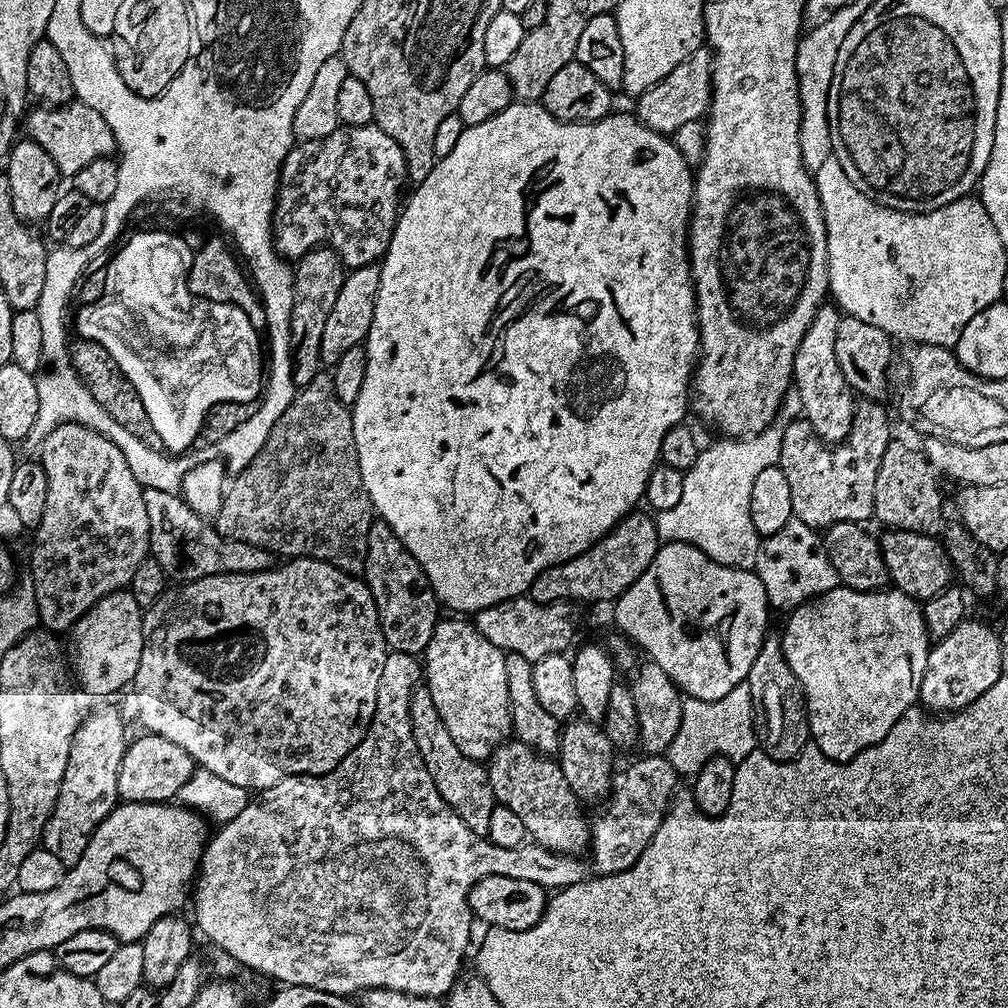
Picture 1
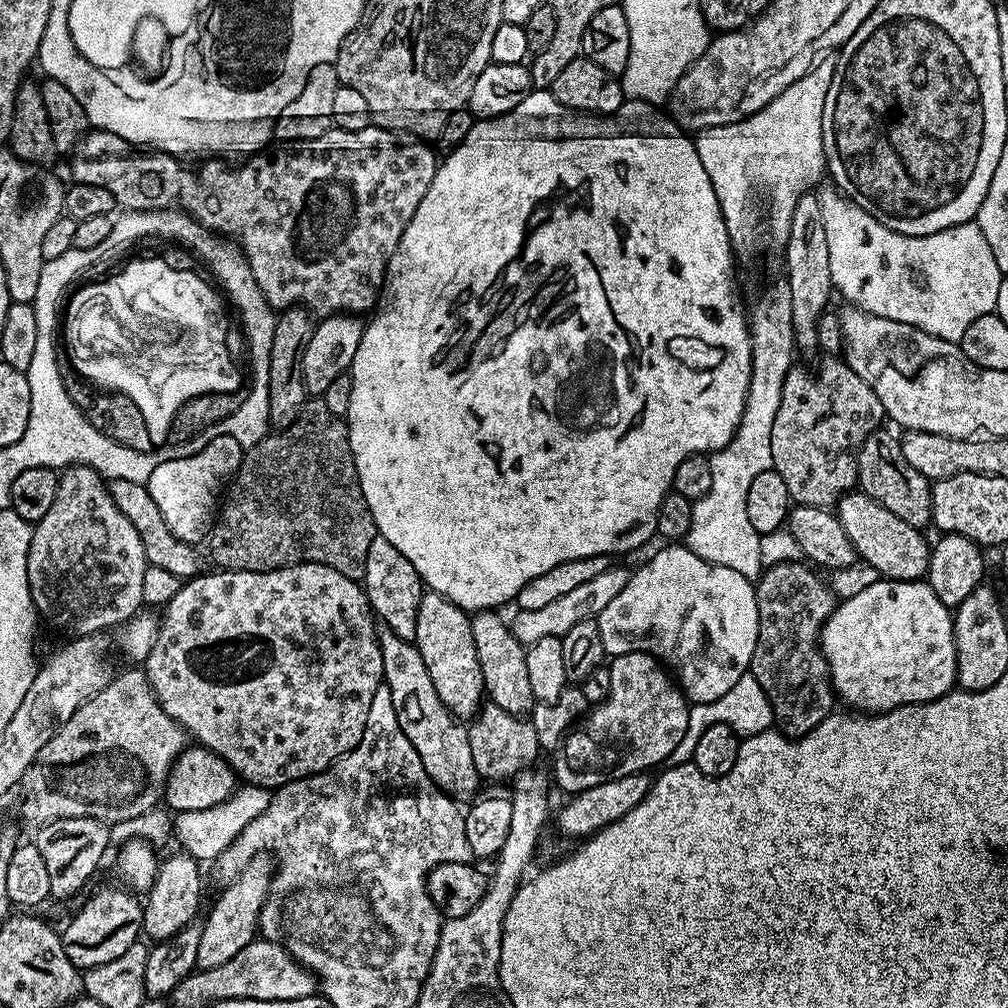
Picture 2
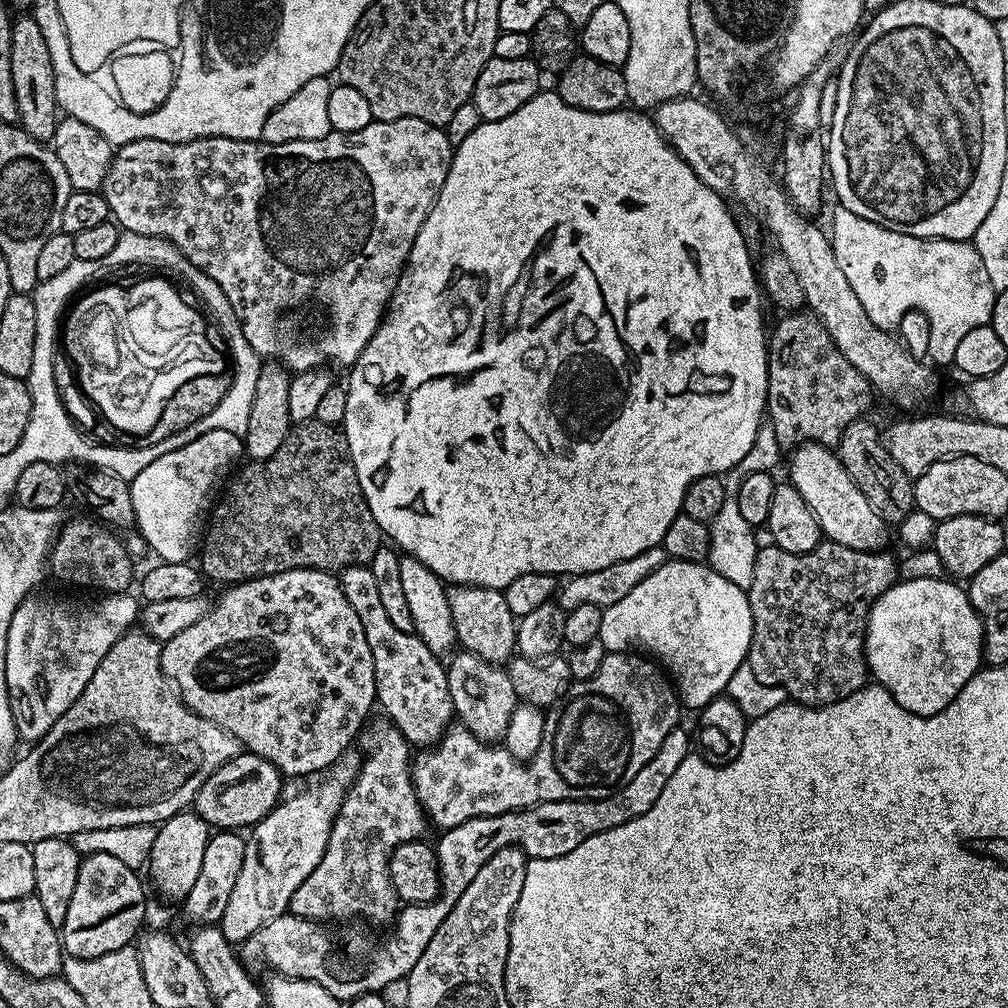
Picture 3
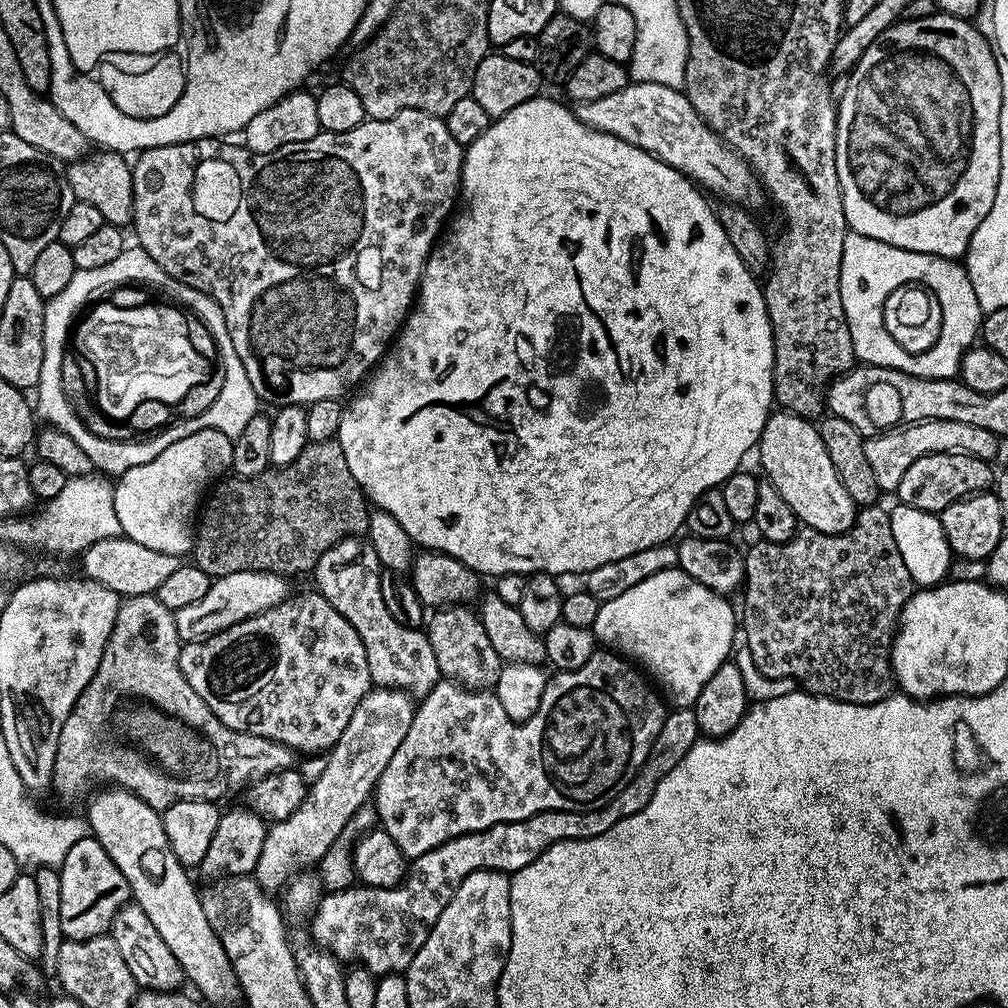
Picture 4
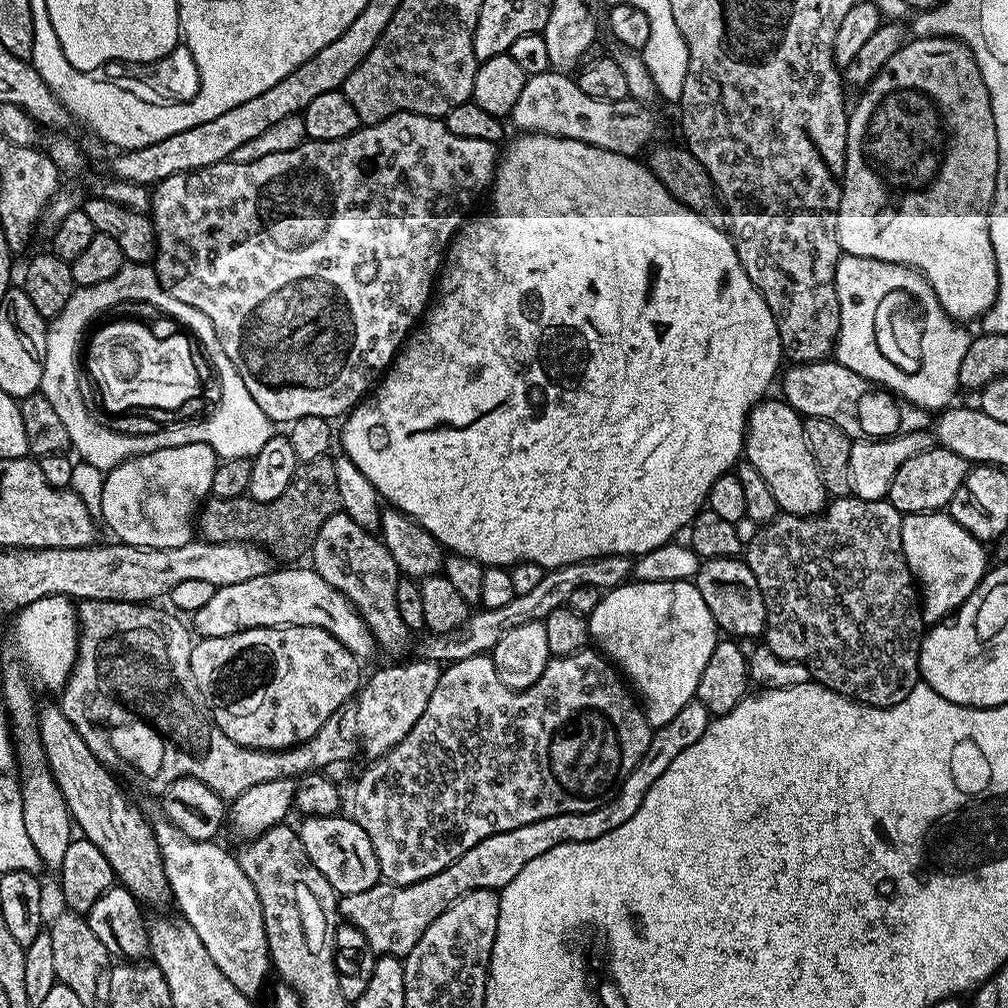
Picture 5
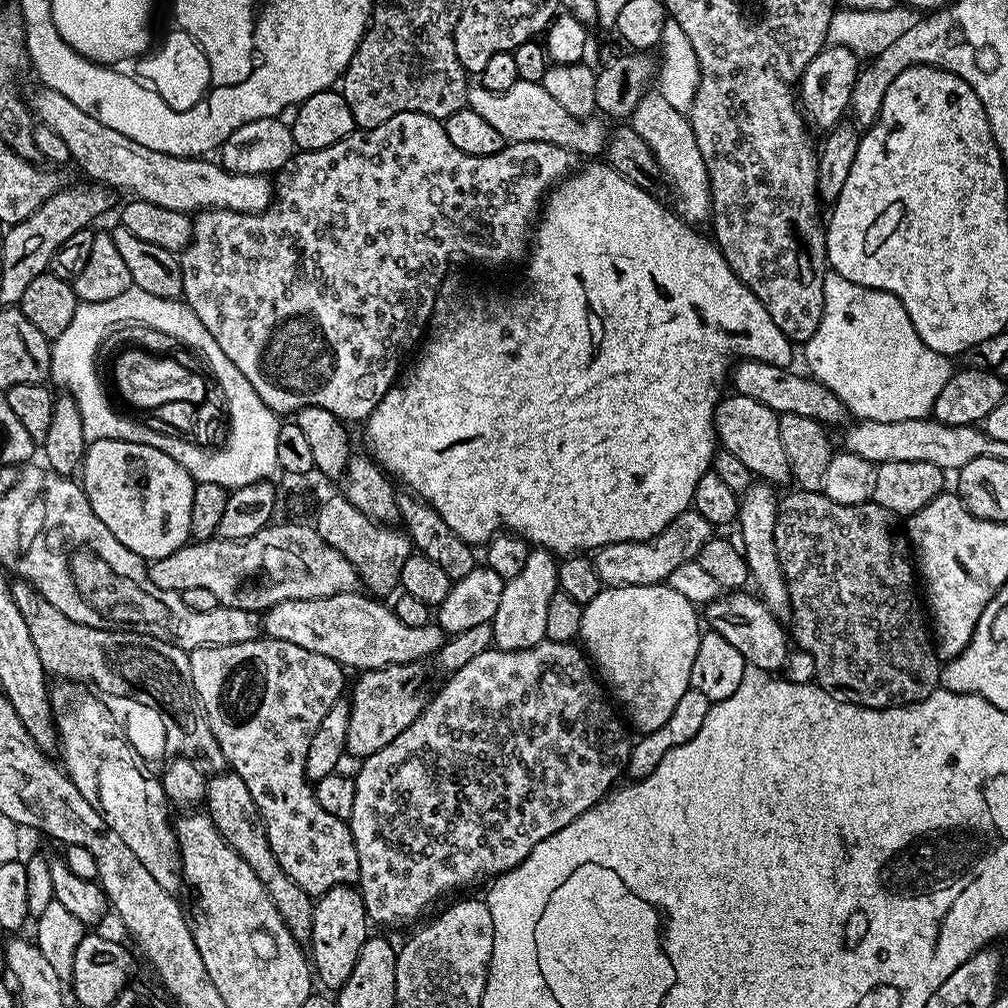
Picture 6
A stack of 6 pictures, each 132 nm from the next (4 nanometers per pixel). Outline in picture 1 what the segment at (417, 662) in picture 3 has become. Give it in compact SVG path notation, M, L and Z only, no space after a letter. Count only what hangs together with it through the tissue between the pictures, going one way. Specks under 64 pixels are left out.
M426 690L412 693L412 733L416 739L416 748L422 754L426 770L430 770L430 778L434 778L434 786L438 794L452 809L458 818L481 838L487 837L490 830L490 814L494 807L492 787L488 785L487 767L479 760L471 760L458 746L454 746L454 738L450 738L450 730L442 722L430 694Z

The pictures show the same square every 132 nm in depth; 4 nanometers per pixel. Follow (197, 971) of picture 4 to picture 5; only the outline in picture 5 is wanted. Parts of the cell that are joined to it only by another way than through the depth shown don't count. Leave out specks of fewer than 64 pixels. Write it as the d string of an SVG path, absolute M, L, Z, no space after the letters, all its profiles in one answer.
M52 702L45 708L43 705L39 709L39 721L49 770L61 788L75 827L84 831L81 832L83 839L102 850L106 862L110 862L113 877L137 900L145 905L169 903L168 879L153 825L147 824L143 814L120 793L115 778L92 753L95 752L93 745L88 743L85 733L68 721L59 703Z

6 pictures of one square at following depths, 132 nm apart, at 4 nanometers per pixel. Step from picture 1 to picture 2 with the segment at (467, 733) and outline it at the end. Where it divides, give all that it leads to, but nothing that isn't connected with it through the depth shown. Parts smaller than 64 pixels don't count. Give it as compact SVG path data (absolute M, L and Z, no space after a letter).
M428 590L418 606L418 626L416 627L416 649L430 670L430 682L438 690L438 698L457 718L475 717L482 707L486 691L482 666L478 666L478 650L474 650L474 634L469 613L442 594Z

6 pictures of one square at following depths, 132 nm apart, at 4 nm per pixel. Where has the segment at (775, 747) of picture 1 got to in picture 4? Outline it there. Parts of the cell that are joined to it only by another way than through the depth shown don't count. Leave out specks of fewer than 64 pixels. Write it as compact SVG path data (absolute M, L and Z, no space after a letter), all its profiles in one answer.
M864 506L857 511L854 526L842 534L822 534L813 528L801 527L792 539L775 544L769 540L761 540L744 552L744 612L742 608L742 640L753 655L754 665L762 674L772 679L794 679L803 691L813 696L830 696L844 704L877 704L887 696L893 695L894 677L892 674L892 638L896 634L896 626L900 623L900 615L906 602L912 597L914 585L910 578L910 570L906 570L906 562L902 562L902 554L898 554L898 546L894 543L894 530L890 530L890 512L886 507Z

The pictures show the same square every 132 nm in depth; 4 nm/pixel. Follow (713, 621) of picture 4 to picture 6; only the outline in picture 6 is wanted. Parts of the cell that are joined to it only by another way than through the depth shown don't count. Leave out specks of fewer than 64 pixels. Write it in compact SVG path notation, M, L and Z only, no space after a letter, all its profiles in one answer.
M662 583L605 587L583 609L579 639L584 640L583 647L599 679L614 700L616 695L615 703L624 704L623 715L630 724L632 719L631 727L636 727L637 733L658 730L690 687L690 669L702 635L697 605Z

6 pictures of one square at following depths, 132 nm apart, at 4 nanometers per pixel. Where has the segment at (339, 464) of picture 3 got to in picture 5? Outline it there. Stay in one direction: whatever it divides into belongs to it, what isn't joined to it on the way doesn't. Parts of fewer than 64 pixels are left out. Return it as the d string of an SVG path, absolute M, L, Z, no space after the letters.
M325 458L300 464L290 486L274 502L263 504L247 495L209 499L199 509L198 532L209 544L258 544L277 561L296 562L311 549L322 522L338 511L338 478L334 478L332 460Z

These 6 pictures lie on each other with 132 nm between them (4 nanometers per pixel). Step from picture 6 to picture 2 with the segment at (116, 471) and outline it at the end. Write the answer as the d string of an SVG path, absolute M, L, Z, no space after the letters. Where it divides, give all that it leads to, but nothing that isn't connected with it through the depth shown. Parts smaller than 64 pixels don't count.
M229 436L214 438L214 442L195 450L197 452L189 451L182 458L159 464L146 485L150 498L154 498L154 502L158 502L158 510L162 510L162 518L166 518L166 526L170 526L182 542L193 546L199 545L199 540L201 543L211 533L218 501L239 470L246 451Z

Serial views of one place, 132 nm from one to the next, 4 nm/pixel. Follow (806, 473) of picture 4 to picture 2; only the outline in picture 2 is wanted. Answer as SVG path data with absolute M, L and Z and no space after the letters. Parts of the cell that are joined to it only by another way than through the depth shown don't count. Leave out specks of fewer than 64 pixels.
M853 490L840 497L838 515L842 530L857 557L863 563L874 566L881 577L889 580L919 580L927 573L930 544L924 541L925 533L910 526L910 522L902 522L902 518L890 514L886 506L874 502L862 491Z

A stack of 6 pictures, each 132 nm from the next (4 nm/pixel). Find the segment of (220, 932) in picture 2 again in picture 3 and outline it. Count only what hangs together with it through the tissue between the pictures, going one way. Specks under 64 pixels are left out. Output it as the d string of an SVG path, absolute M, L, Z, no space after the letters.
M349 750L336 761L334 770L329 771L321 784L309 783L308 788L302 791L296 798L289 800L281 799L275 808L266 814L258 823L253 824L246 836L244 845L244 857L242 858L242 870L238 870L238 878L230 893L230 900L226 904L224 916L218 923L221 934L229 942L243 942L249 940L263 924L269 924L274 918L285 915L289 911L292 895L302 882L322 862L322 854L328 845L330 830L334 818L340 809L340 803L344 801L344 794L348 791L351 783L360 770L361 757L355 756L355 751Z

